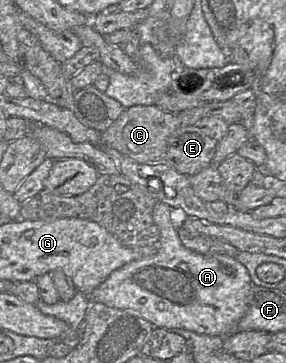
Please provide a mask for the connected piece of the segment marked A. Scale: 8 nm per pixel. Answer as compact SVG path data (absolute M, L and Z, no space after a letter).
M157 202L152 212L160 230L156 252L113 271L91 292L90 299L94 303L137 312L155 328L187 329L228 338L238 332L239 321L247 311L253 285L249 272L236 258L206 256L186 248L178 235L183 216L181 209Z

